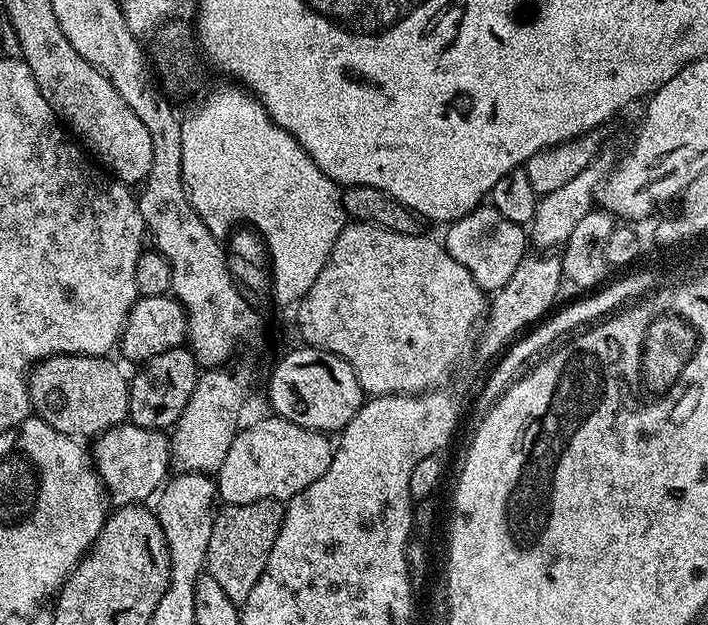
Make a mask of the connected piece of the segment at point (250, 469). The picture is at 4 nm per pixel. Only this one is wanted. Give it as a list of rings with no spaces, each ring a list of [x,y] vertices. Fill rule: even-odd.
[[[275,414],[269,420],[260,420],[253,428],[241,427],[226,462],[215,473],[216,490],[224,504],[249,504],[259,500],[287,502],[297,496],[310,482],[318,482],[332,461],[334,444],[323,432],[298,426],[293,420],[284,420]]]

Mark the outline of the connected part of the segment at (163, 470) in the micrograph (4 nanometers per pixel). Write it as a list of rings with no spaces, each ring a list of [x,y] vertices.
[[[131,422],[114,426],[101,432],[90,444],[90,455],[96,475],[104,481],[104,491],[113,505],[143,505],[146,500],[157,495],[158,489],[169,479],[172,451],[168,445],[169,437],[159,428],[143,428]]]

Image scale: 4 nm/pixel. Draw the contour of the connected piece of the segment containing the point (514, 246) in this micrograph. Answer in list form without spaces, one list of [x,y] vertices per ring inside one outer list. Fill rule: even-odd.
[[[491,206],[475,208],[462,219],[452,221],[446,232],[448,237],[443,237],[442,243],[450,258],[466,266],[466,270],[470,270],[470,278],[474,278],[486,294],[499,292],[510,278],[514,278],[514,270],[518,270],[530,248],[530,236],[525,225],[502,218],[500,211]]]

